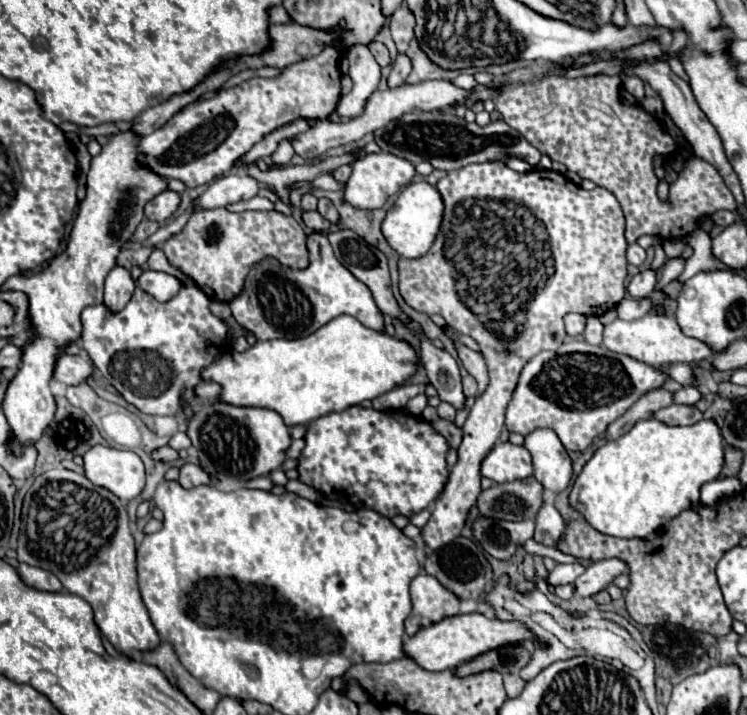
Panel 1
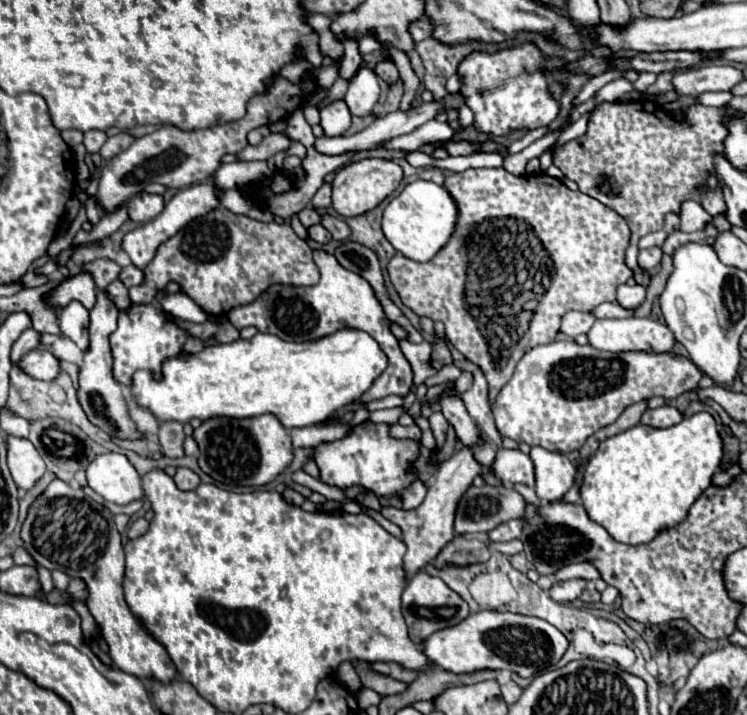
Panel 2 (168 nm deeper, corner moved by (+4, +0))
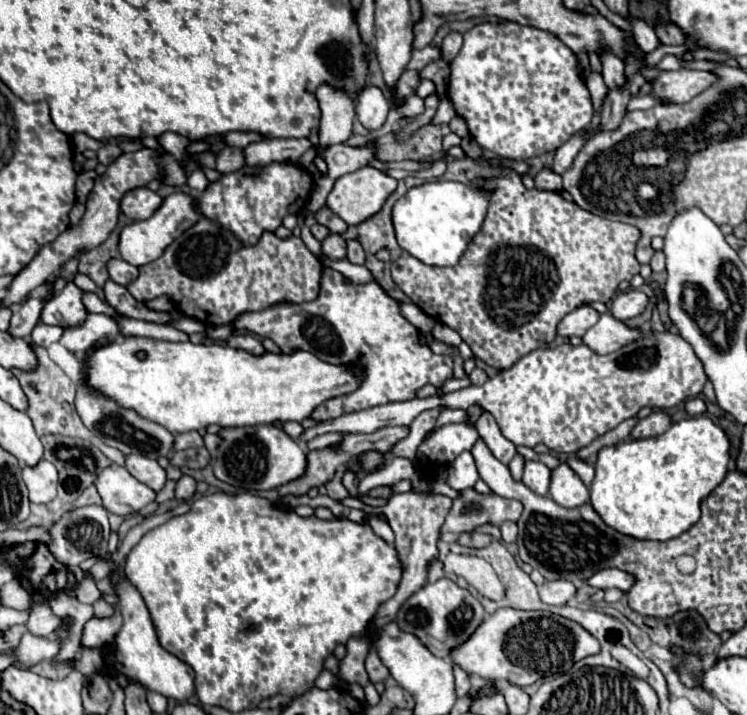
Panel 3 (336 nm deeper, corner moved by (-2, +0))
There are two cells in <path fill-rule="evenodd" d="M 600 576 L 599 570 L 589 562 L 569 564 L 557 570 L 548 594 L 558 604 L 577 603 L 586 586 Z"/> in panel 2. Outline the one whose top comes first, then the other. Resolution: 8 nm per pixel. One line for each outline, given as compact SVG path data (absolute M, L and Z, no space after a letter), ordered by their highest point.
M580 562L575 564L569 564L564 568L560 568L555 573L553 580L564 581L564 580L573 580L580 579L586 580L589 583L597 580L601 574L599 570L589 562Z
M573 579L573 580L564 580L556 581L549 588L548 594L558 602L558 604L567 604L567 602L579 602L583 590L590 583L586 580Z

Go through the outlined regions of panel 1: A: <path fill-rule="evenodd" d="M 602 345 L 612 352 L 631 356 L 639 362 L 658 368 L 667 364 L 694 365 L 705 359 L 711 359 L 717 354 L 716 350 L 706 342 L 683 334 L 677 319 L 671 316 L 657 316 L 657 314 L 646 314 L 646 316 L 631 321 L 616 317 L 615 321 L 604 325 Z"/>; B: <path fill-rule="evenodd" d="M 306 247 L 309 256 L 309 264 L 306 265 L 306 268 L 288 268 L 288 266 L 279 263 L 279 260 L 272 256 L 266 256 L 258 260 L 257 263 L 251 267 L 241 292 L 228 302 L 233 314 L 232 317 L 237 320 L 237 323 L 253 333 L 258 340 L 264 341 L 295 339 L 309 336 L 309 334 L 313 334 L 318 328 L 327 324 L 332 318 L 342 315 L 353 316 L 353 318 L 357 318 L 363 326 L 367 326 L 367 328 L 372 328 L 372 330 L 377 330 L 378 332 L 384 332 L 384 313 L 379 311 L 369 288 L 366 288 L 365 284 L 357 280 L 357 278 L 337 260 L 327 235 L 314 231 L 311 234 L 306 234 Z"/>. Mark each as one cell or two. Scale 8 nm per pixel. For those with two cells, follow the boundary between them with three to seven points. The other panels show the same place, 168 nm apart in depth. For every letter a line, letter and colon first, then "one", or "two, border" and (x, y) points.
A: one
B: one

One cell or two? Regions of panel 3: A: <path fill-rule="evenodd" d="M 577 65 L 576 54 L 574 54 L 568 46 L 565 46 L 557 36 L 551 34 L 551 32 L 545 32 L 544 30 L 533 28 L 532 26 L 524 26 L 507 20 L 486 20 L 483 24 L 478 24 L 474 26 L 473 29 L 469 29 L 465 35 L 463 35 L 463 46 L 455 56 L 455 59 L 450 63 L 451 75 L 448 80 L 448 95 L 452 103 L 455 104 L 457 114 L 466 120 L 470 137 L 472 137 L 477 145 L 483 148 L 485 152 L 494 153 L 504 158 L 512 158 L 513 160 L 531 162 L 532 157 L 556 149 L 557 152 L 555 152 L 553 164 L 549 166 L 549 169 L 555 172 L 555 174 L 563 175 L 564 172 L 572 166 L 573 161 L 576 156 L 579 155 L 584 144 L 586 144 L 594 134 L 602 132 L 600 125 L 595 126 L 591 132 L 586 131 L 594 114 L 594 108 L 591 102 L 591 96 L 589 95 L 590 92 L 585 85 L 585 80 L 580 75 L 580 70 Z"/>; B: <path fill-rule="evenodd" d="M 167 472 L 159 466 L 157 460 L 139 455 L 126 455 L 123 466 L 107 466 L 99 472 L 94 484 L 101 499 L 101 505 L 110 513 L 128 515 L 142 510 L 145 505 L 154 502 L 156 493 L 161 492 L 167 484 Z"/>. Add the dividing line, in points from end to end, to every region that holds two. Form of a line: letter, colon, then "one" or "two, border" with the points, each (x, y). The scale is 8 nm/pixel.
A: two, border (585, 131), (577, 131), (556, 149)
B: two, border (124, 465), (137, 479), (156, 492)

